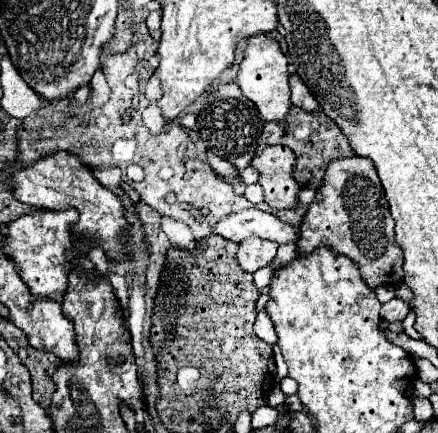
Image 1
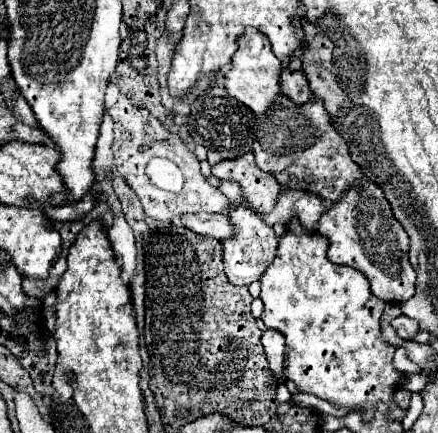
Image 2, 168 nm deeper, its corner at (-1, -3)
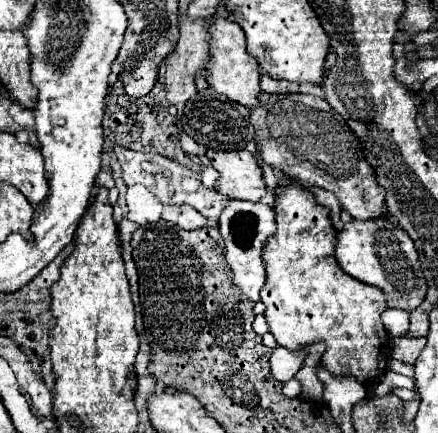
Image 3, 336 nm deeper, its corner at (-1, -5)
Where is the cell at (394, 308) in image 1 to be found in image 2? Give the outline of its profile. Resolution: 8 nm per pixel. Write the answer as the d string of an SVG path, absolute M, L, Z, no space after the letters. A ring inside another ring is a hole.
M397 316L397 318L393 318L391 320L391 326L395 328L395 332L397 332L397 336L401 336L403 340L411 340L417 332L419 332L419 326L417 326L417 322L413 322L411 318L407 318L407 316Z

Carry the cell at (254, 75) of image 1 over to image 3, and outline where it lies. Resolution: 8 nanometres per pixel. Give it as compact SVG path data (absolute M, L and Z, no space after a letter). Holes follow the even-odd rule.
M215 20L209 26L209 60L205 66L205 78L209 86L213 86L219 94L225 94L229 100L239 102L247 108L255 108L259 104L257 96L261 92L259 88L259 64L253 60L253 56L247 54L245 50L245 34L239 24L231 20Z

